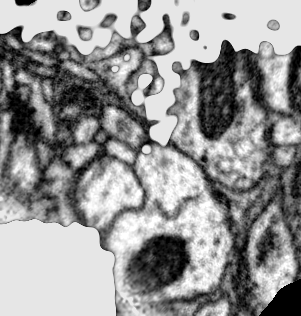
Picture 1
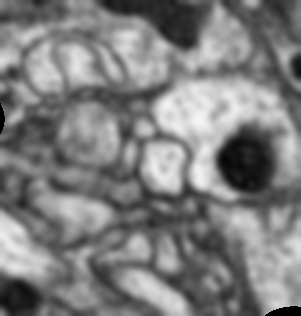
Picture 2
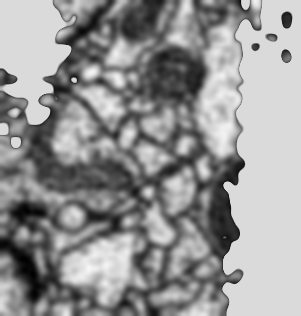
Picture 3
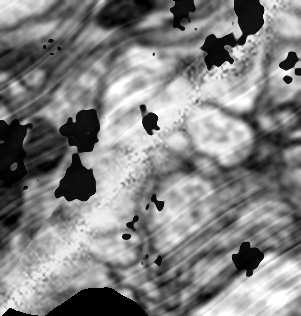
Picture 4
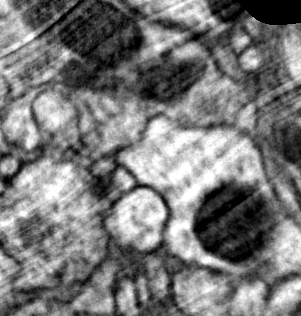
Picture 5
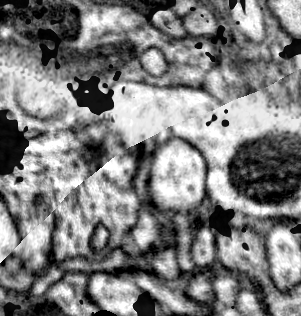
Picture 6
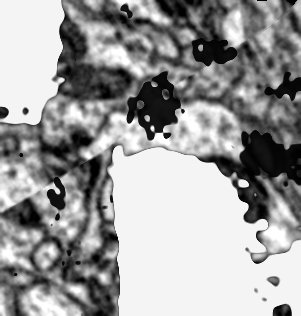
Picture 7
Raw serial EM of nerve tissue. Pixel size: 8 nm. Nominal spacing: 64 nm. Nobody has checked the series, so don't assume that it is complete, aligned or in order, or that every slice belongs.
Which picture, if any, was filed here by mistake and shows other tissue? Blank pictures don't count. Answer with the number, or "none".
3

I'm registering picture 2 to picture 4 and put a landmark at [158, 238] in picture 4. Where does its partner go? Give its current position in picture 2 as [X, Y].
[64, 112]

